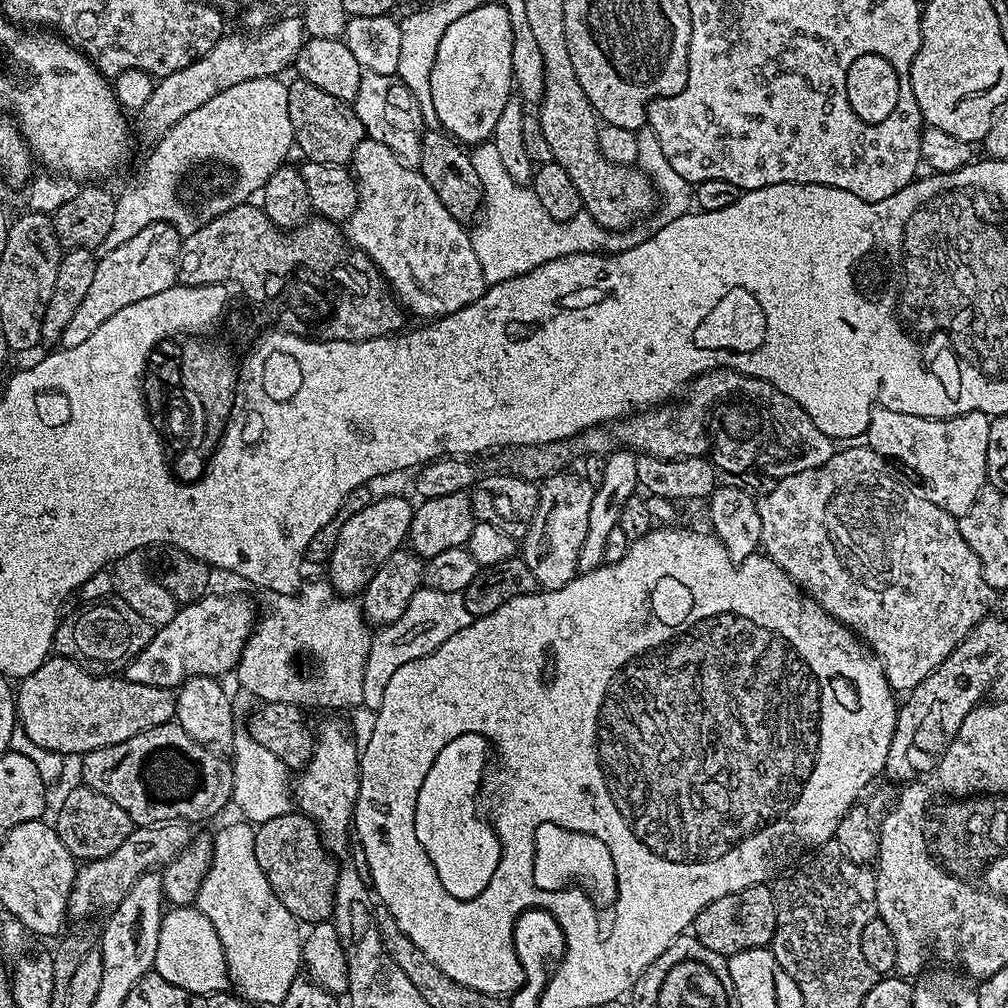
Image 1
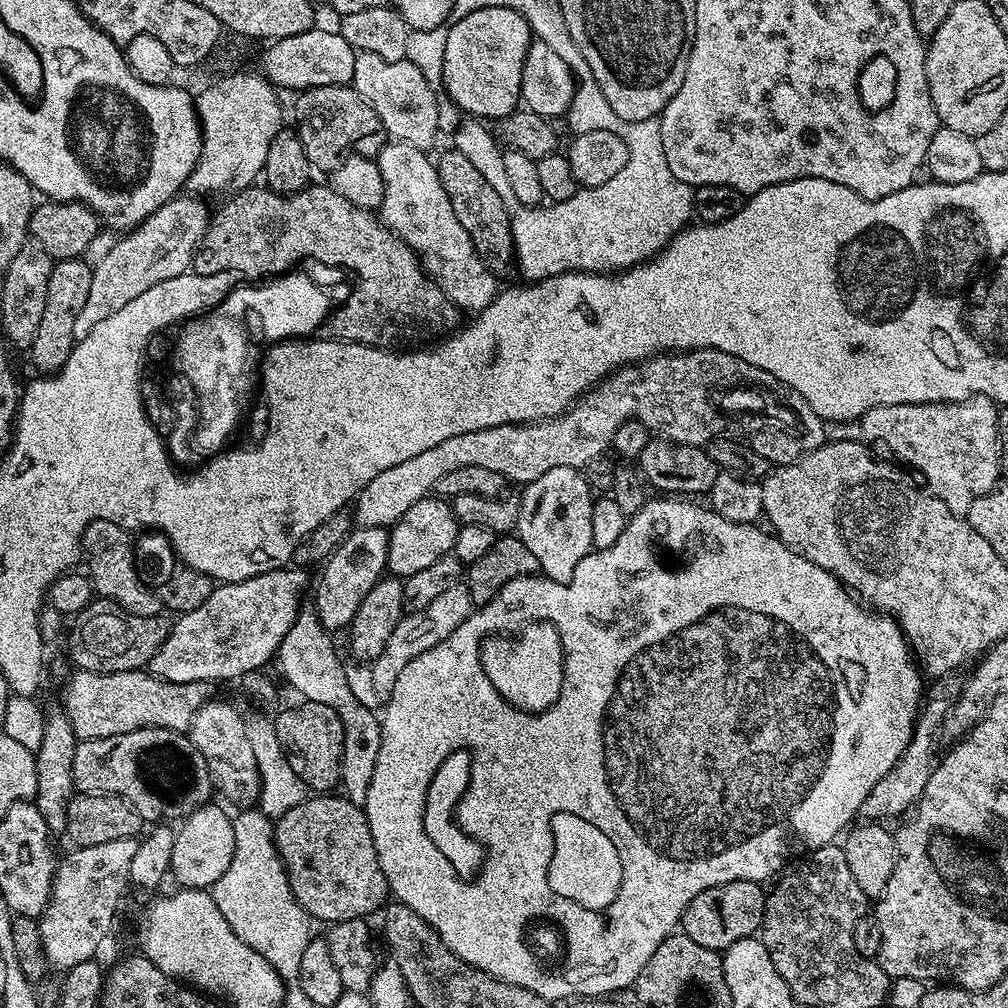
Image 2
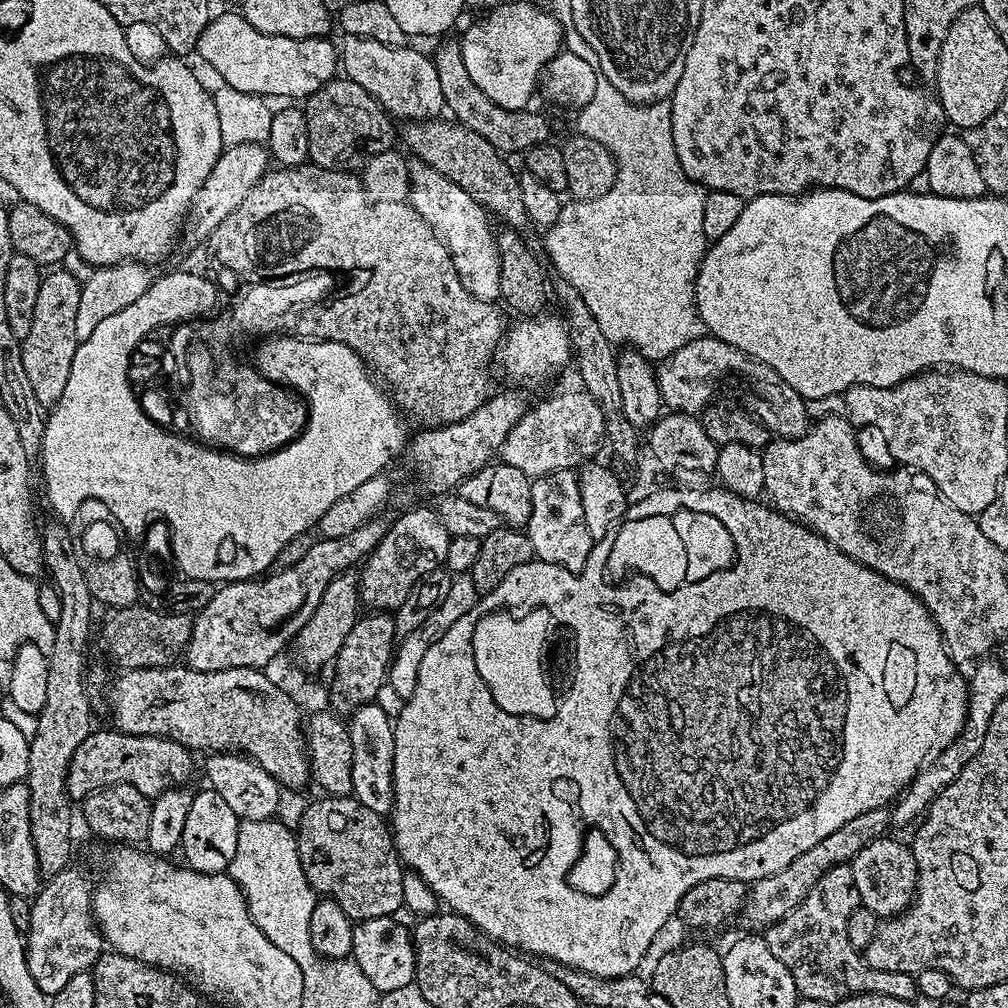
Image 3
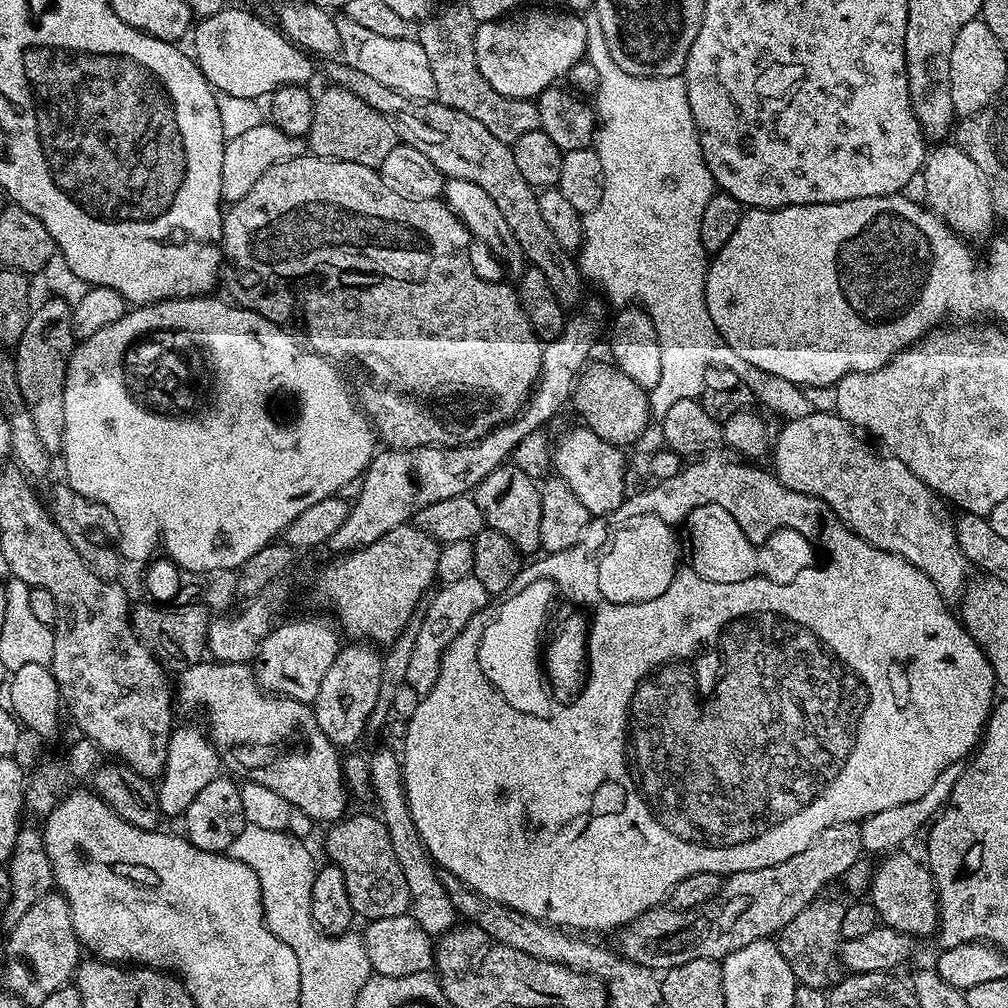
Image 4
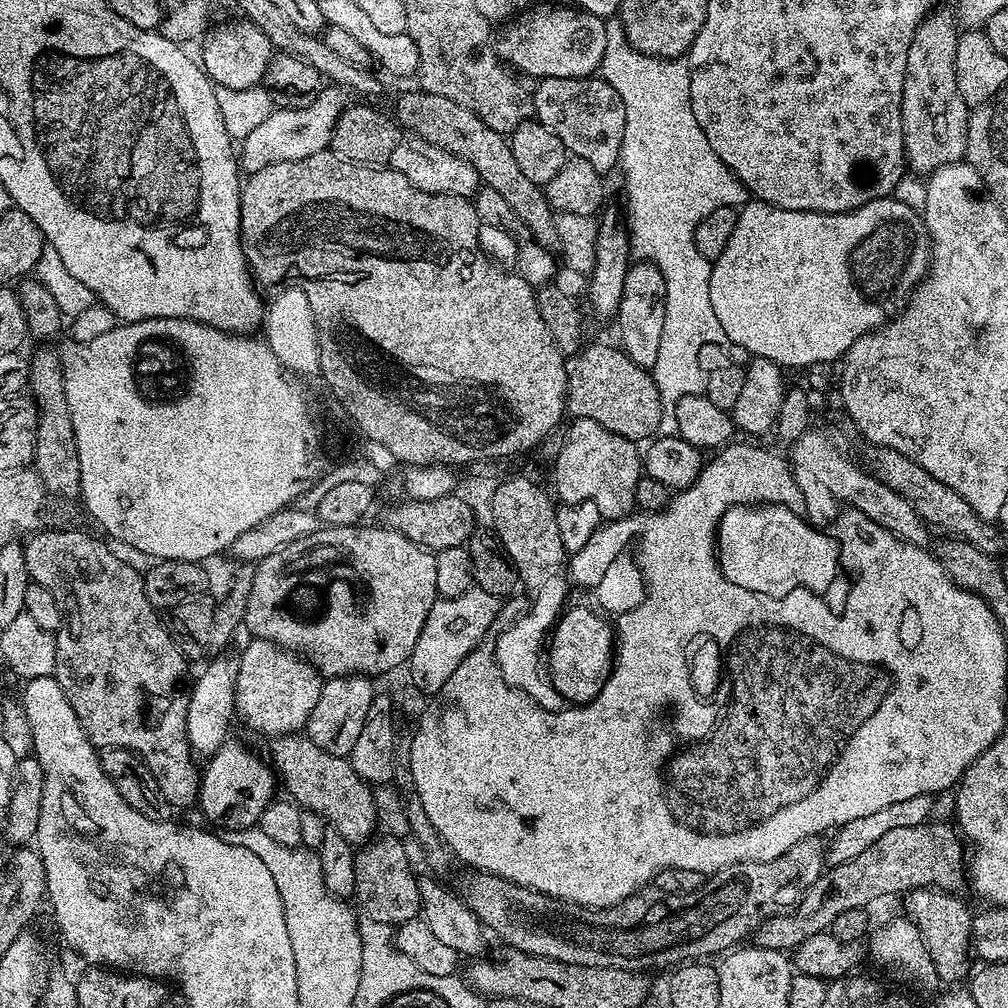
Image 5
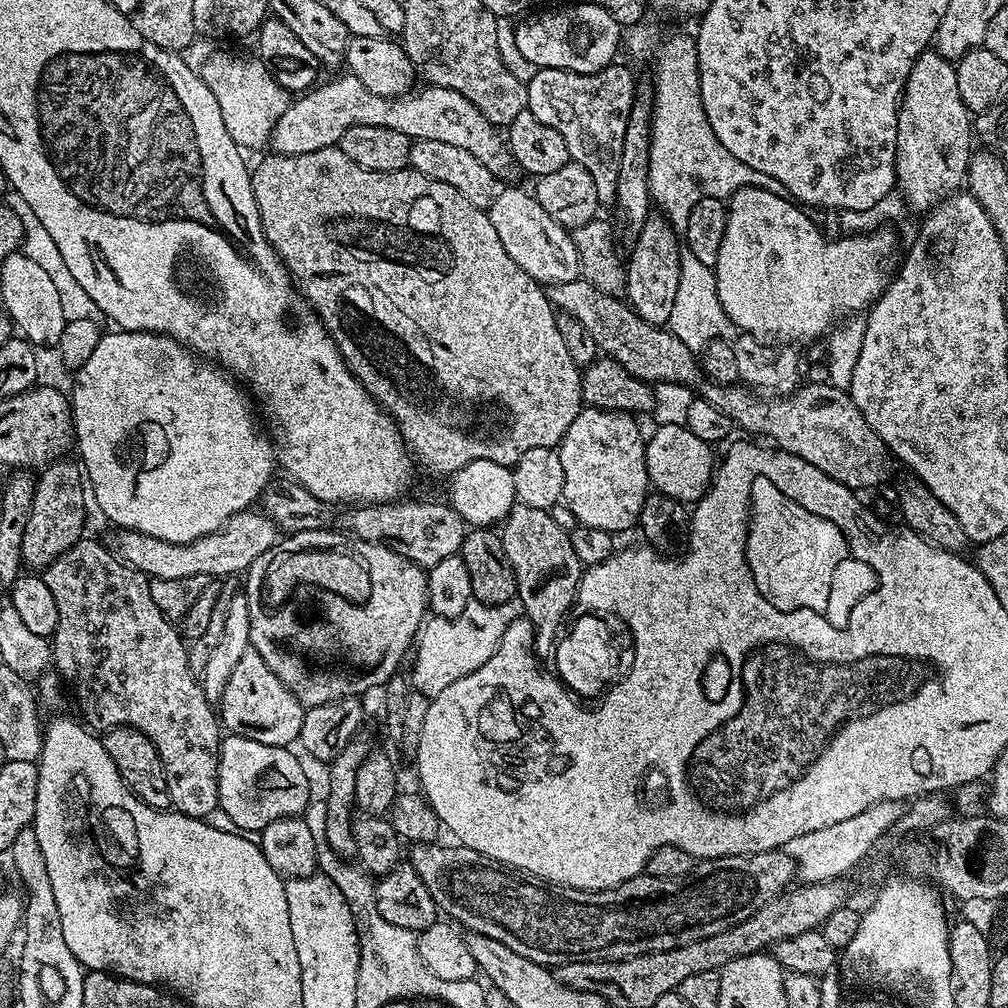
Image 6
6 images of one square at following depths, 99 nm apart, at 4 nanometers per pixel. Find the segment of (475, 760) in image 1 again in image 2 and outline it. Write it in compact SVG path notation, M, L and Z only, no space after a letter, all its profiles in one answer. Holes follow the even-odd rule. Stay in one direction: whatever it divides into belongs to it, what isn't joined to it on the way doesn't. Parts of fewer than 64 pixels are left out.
M467 750L452 752L438 766L430 786L426 790L426 802L424 803L424 833L442 850L442 856L446 862L450 862L452 869L461 878L475 877L476 873L484 865L484 848L473 838L460 829L458 809L460 799L468 792L468 783L472 777L472 754Z

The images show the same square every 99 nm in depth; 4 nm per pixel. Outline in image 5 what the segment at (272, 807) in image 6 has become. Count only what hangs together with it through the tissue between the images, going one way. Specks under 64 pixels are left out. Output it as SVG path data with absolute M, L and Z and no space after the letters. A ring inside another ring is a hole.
M226 742L222 745L205 763L208 765L203 765L198 808L204 811L204 816L210 823L217 824L212 826L237 832L243 828L254 828L259 825L262 810L266 810L266 806L271 804L277 795L278 776L250 749L232 743Z

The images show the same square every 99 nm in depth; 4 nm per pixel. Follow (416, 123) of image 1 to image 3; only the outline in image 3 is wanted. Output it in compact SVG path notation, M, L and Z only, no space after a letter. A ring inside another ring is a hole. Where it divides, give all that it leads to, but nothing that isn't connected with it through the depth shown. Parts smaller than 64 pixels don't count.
M343 35L341 41L338 56L345 77L362 86L389 116L411 122L430 120L445 111L436 61L431 55L423 56L408 44L389 45L356 35Z

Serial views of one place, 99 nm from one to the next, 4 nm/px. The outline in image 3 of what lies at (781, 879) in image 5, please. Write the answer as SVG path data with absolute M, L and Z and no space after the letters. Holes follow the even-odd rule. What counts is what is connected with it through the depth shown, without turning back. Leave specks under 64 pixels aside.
M887 807L866 810L866 814L858 814L858 818L850 818L846 826L834 830L834 834L830 834L827 838L822 838L818 846L810 846L806 854L798 854L798 858L794 858L790 866L778 870L778 874L770 874L761 880L751 881L748 896L744 899L742 920L752 927L749 929L768 929L771 924L790 914L828 870L840 864L850 865L855 855L870 842L883 837L889 831L887 828L890 828L890 812Z

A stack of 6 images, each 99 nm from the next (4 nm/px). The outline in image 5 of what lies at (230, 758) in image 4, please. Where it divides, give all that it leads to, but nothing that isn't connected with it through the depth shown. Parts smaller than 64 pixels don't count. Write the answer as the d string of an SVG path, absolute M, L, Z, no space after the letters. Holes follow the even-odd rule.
M304 734L277 736L271 741L272 760L270 764L279 779L288 787L287 795L301 809L317 812L346 842L353 846L363 846L377 835L376 800L370 785L352 769L347 758L326 754Z

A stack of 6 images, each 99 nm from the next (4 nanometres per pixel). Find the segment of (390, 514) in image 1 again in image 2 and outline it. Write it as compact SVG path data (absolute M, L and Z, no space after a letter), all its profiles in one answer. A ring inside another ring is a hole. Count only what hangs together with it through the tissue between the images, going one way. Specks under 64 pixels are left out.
M353 527L334 554L324 561L319 569L320 581L314 591L317 616L322 627L344 630L351 625L354 614L358 614L358 606L362 606L362 598L366 598L366 594L370 594L370 590L374 590L374 586L385 575L388 566L388 534L387 527Z

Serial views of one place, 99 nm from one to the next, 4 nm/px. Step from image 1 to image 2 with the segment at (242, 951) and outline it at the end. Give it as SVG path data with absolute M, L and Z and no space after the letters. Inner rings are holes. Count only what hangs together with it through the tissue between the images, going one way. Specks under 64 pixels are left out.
M240 810L232 816L234 826L234 858L226 866L226 874L218 878L210 891L218 910L226 918L232 932L250 946L285 981L300 975L302 950L310 939L310 917L294 898L288 881L288 869L280 861L276 849L276 833L269 817L259 810Z

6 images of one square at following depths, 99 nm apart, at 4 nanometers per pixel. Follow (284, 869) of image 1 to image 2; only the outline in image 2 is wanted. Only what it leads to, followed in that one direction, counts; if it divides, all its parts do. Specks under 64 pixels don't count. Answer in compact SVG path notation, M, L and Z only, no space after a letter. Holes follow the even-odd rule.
M309 795L274 824L276 849L288 869L290 890L313 921L368 918L371 912L379 913L390 896L363 807L336 795Z

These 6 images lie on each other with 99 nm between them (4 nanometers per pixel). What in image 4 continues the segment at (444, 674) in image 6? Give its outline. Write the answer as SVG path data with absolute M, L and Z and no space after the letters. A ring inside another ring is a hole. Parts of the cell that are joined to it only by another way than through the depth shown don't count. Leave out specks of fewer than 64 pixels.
M474 575L460 579L459 582L450 582L449 584L437 587L435 589L436 597L432 601L427 601L422 615L419 617L420 629L418 638L414 638L414 654L410 657L410 667L406 669L407 687L411 691L424 696L434 686L438 678L440 669L440 659L445 650L458 638L460 631L466 626L466 622L477 619L480 611L487 606L490 600L490 594L482 582Z

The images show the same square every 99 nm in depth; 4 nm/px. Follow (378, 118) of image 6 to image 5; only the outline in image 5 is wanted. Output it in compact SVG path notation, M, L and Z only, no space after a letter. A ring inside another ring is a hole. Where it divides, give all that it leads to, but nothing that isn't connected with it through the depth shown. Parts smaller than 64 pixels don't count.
M328 86L301 107L277 107L255 130L250 130L239 145L239 167L251 174L266 170L266 166L274 162L294 162L298 158L310 158L310 154L325 151L332 143L332 130L345 110L344 96L341 89Z

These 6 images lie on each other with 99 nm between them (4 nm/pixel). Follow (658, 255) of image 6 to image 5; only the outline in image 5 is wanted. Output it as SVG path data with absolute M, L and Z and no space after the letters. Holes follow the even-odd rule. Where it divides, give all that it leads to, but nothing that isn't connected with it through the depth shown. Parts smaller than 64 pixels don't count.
M636 262L629 267L616 315L617 322L622 351L644 369L651 369L657 362L665 330L665 279L655 264Z

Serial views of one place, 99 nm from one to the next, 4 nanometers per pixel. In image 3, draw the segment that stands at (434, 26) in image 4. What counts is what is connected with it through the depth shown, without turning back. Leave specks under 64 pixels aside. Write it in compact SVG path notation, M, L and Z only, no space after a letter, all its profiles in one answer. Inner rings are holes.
M445 39L445 44L434 52L434 59L438 70L438 82L442 86L444 107L449 113L452 111L451 119L482 135L503 154L523 154L529 148L545 143L549 139L547 122L538 113L532 112L533 110L505 110L502 106L490 102L490 98L486 98L486 94L482 94L482 90L478 90L478 86L470 82L470 74L466 74L466 66L462 62L459 43L455 39L447 40Z

